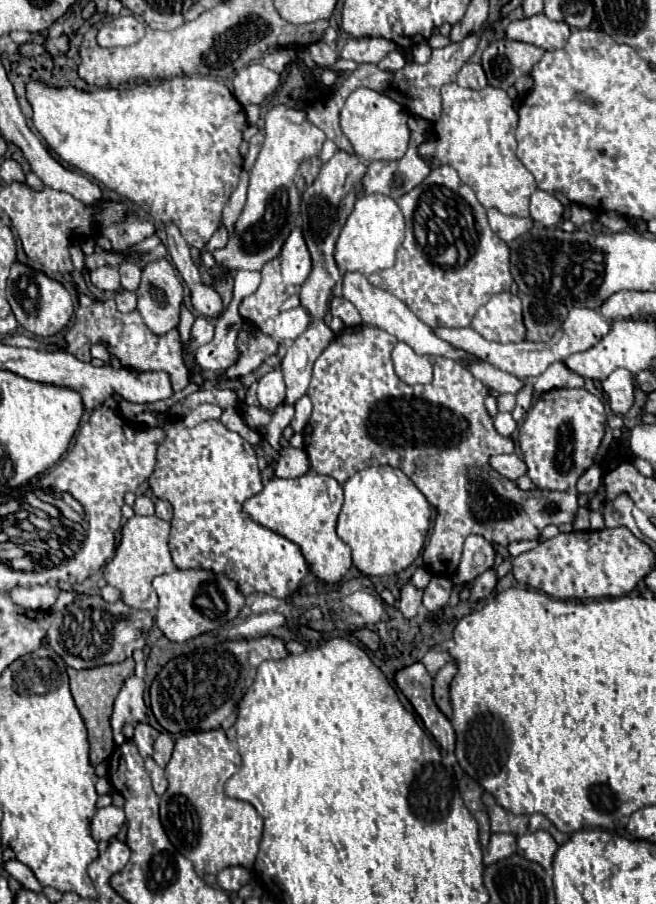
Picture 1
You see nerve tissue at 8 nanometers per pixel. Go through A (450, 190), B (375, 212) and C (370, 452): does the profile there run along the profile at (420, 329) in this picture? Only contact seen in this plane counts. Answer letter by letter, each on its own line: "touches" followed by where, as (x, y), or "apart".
A: touches (400, 300)
B: touches (356, 270)
C: touches (382, 330)

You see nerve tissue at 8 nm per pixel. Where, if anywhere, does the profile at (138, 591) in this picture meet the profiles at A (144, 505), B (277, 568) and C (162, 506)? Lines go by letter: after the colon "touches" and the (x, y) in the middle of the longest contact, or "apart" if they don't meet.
A: touches (144, 515)
B: touches (168, 546)
C: touches (162, 518)

